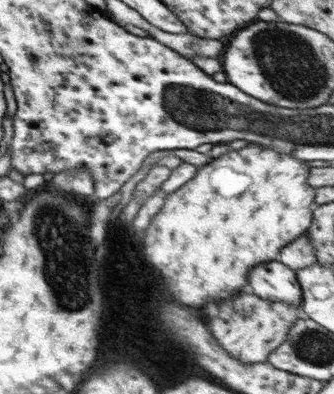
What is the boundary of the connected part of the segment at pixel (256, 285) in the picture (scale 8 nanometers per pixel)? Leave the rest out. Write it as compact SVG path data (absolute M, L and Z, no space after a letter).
M280 260L260 263L248 273L248 290L262 299L288 304L302 303L301 290L296 271Z

